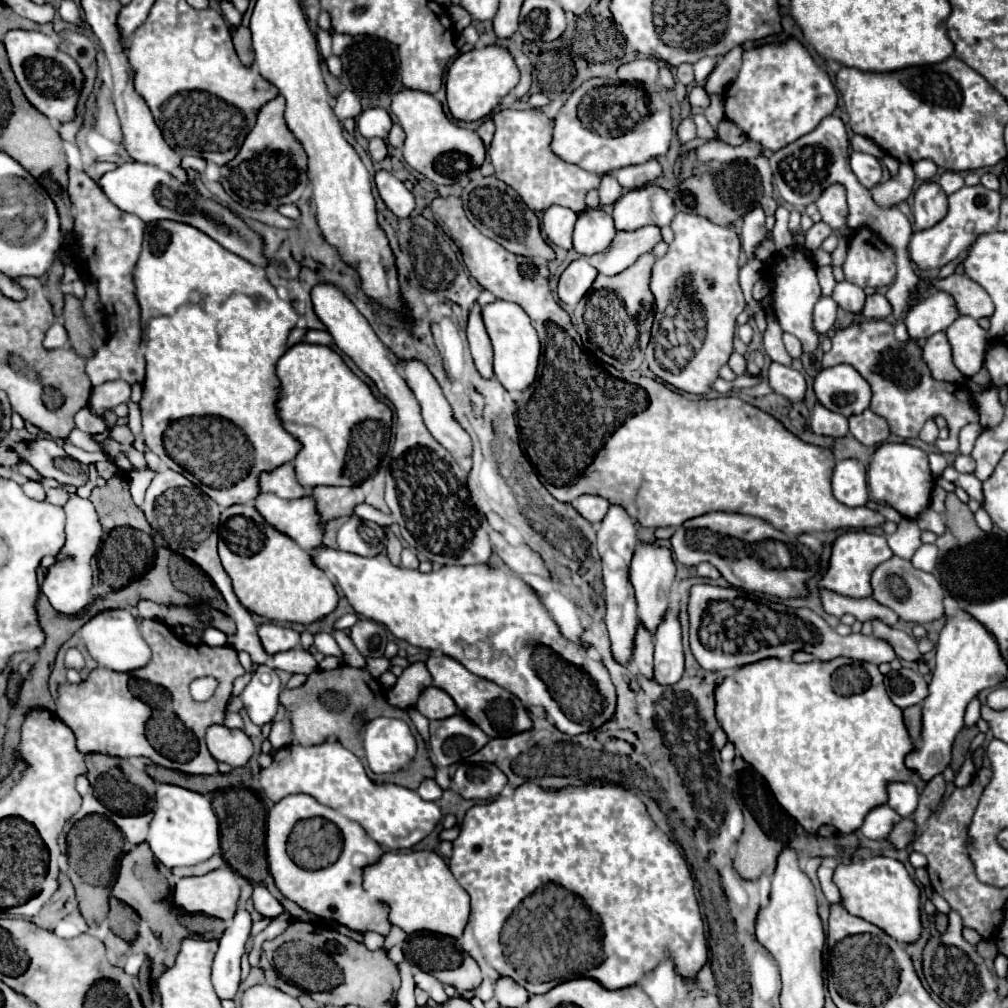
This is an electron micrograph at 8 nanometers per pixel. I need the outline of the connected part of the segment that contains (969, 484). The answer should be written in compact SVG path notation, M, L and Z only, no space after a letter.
M946 467L946 469L944 469L944 473L942 473L942 477L944 477L944 479L948 479L948 481L952 481L954 485L962 487L962 489L964 489L964 491L970 495L970 499L980 501L980 505L984 503L984 495L982 495L982 483L980 483L980 481L978 481L974 475L954 471L954 467Z

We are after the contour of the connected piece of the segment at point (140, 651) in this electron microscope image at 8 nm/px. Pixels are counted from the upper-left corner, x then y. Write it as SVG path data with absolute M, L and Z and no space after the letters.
M108 609L94 615L86 625L80 627L78 637L84 641L92 659L96 659L100 667L112 671L134 671L138 667L144 667L152 655L150 647L140 635L136 619L128 613L128 609Z

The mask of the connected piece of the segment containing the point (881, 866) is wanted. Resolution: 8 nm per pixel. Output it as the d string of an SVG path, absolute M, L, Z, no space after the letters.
M876 855L842 861L836 865L832 879L840 889L842 907L850 915L870 921L898 943L912 943L920 937L920 891L898 859Z

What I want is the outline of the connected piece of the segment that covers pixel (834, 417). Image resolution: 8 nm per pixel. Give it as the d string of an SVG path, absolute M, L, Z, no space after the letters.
M816 401L810 417L810 428L816 435L844 437L848 433L848 419Z

